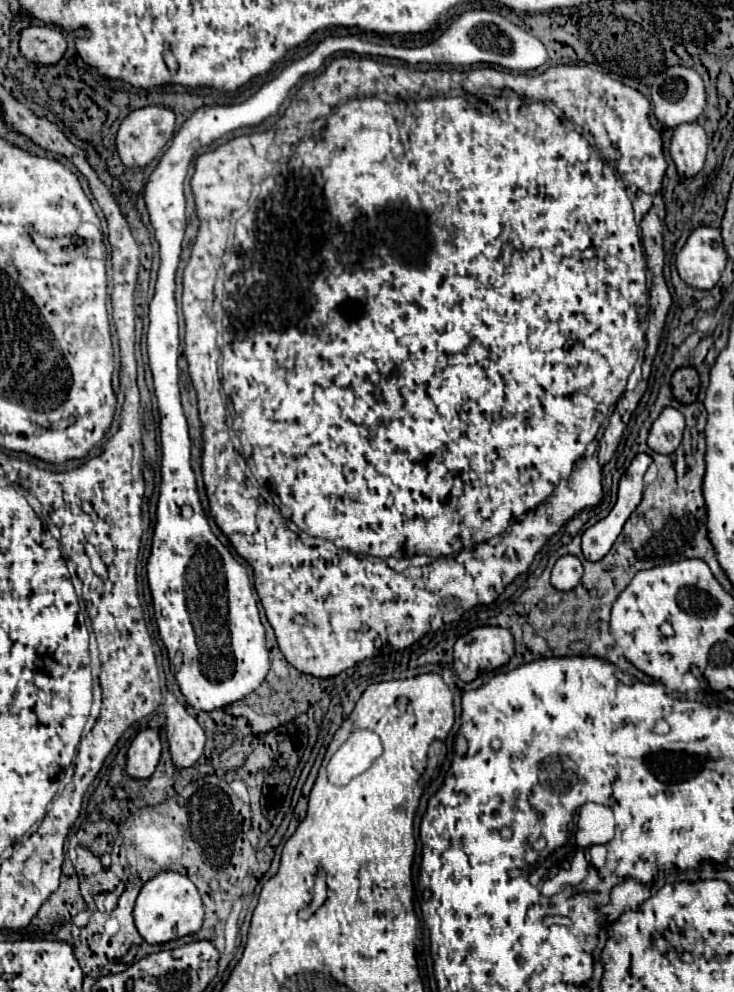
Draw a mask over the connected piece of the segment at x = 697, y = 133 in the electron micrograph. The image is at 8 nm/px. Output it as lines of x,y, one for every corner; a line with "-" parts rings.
685,123
673,131
669,149
677,173
681,177
695,177
705,163
707,155
707,135
699,123

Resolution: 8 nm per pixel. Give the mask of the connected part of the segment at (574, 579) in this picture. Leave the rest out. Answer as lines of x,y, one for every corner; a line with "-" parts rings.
563,555
557,559
551,571
551,585
559,591
571,591
583,575
583,565
575,555

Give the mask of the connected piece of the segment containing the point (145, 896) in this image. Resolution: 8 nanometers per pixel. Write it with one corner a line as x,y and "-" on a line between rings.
159,873
157,877
149,879
143,887
141,893
137,897
135,909
133,909
133,917
135,917
135,927
139,931
139,935
147,941
147,943
167,943
173,939
179,939
183,935
191,935
197,933
203,925
203,903
201,903
201,895
197,891
197,887
181,873

